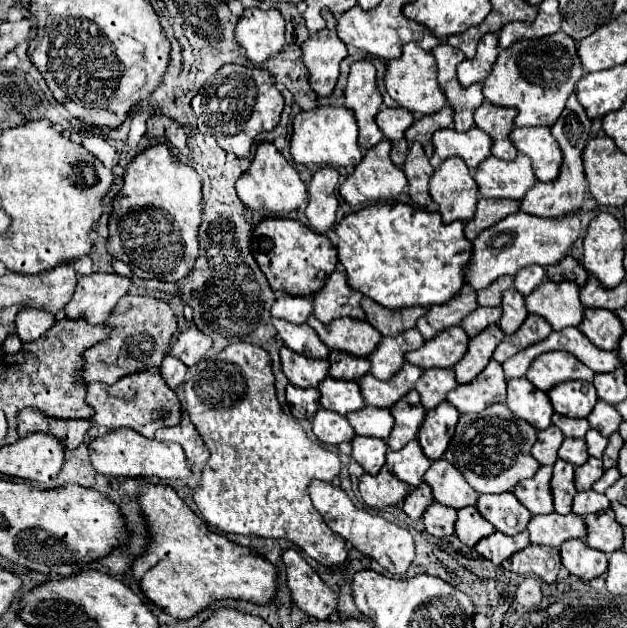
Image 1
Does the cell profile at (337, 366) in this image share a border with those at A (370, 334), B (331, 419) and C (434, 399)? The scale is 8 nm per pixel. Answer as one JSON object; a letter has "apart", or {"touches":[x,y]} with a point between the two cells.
{"A":{"touches":[349,353]},"B":"apart","C":"apart"}

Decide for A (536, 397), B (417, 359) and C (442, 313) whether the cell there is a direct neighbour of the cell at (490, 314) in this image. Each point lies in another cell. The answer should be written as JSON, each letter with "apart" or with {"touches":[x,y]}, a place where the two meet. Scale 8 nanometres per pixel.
{"A":"apart","B":{"touches":[466,332]},"C":{"touches":[468,314]}}

